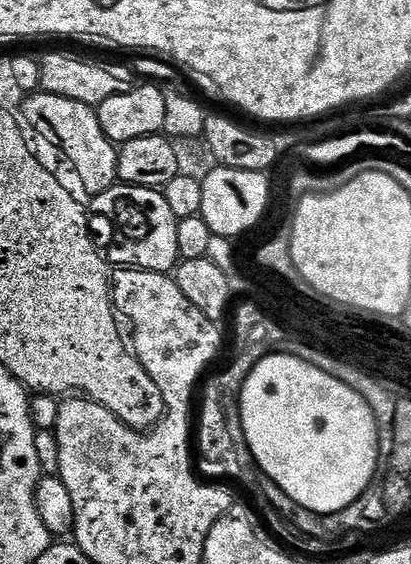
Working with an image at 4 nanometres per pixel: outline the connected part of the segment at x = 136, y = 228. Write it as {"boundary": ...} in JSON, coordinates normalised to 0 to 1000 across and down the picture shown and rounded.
{"boundary":[[[285,324],[238,346],[229,358],[282,404],[282,434],[260,443],[258,456],[275,472],[363,477],[377,484],[416,486],[438,463],[433,402],[423,374],[414,374],[397,340],[333,328]]]}

